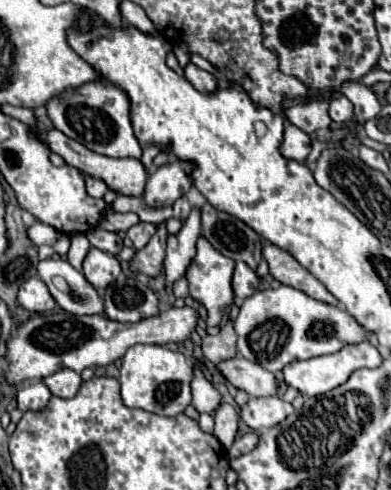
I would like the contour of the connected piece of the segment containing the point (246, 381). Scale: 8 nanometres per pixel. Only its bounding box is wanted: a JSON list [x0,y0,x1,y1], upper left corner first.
[217,355,277,397]

